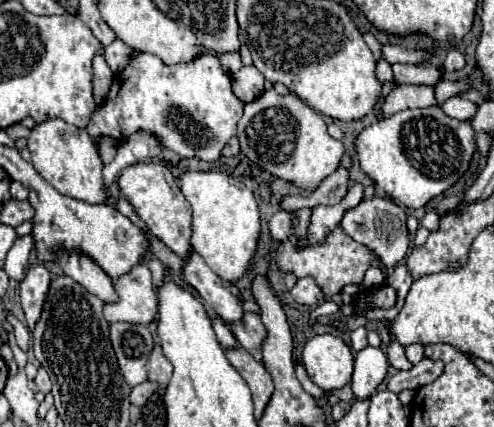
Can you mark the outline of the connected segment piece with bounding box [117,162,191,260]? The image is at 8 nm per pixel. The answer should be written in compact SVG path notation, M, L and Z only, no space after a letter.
M137 162L137 164L121 170L117 184L119 184L121 194L135 208L137 216L147 224L149 232L153 236L157 236L177 256L181 256L185 260L189 250L191 250L191 244L189 244L189 238L191 238L191 206L185 200L185 196L181 194L179 184L171 176L171 172L163 164Z

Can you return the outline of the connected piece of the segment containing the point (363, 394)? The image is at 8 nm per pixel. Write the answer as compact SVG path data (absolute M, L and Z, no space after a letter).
M367 346L355 354L355 372L351 378L351 386L355 392L355 398L363 400L375 394L377 386L383 382L387 374L387 356L381 348Z

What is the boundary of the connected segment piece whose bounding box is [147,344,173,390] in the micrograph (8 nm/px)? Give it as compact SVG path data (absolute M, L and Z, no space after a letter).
M155 344L153 352L151 352L151 358L149 358L149 380L151 382L157 382L161 386L161 390L169 384L169 378L173 374L173 366L171 362L165 358L165 354L161 352L161 346Z

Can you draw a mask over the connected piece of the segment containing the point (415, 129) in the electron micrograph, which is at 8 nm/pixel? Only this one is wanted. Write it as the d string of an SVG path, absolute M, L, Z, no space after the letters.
M409 108L391 118L375 120L359 134L355 144L361 170L407 208L423 208L431 198L449 190L465 176L477 150L473 126L445 116L439 108Z

